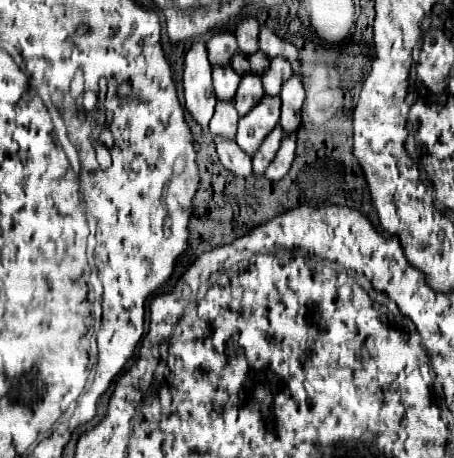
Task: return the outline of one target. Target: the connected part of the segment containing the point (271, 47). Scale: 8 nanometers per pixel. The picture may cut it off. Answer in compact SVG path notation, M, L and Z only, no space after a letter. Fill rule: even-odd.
M259 25L259 49L265 51L269 59L273 59L273 57L277 57L277 55L285 57L287 61L291 61L295 73L299 73L301 67L299 67L299 61L297 61L297 57L299 57L297 47L295 47L293 43L285 41L285 39L277 37L277 35L275 35L271 29L267 29L265 25Z

